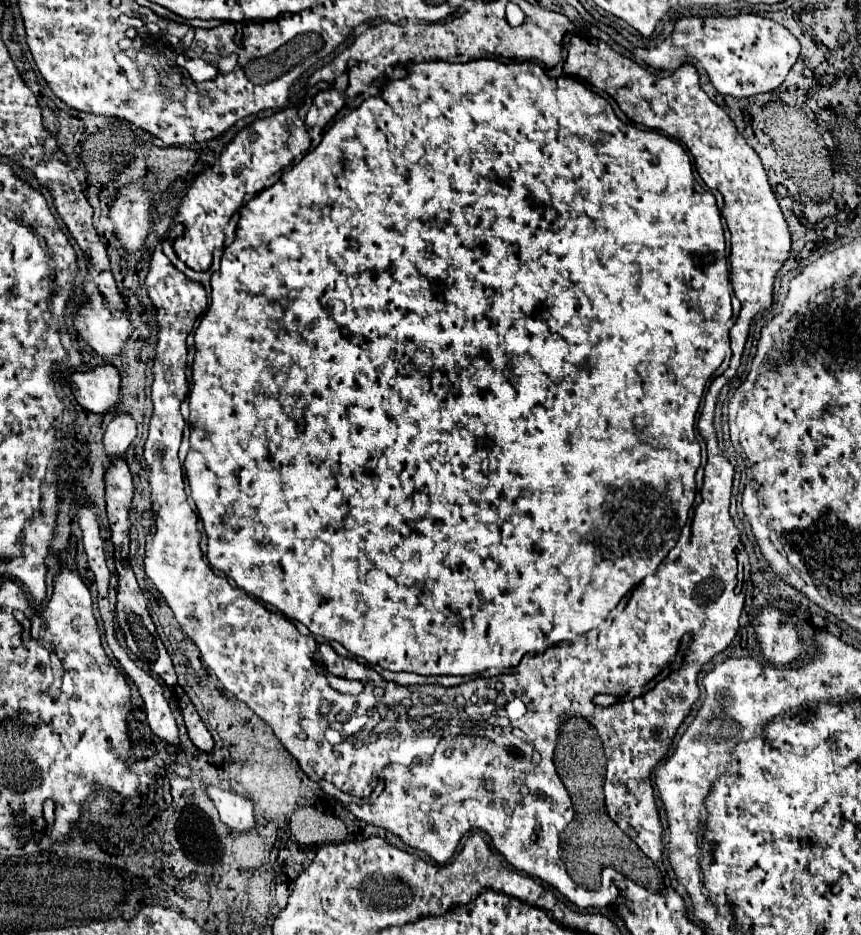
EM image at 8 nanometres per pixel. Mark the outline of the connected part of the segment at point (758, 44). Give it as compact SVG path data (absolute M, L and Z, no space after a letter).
M738 14L735 17L680 18L672 36L664 44L648 50L650 53L645 54L641 64L658 77L670 76L686 58L692 58L702 64L720 94L754 96L770 92L786 80L798 60L800 44L784 26L770 18Z

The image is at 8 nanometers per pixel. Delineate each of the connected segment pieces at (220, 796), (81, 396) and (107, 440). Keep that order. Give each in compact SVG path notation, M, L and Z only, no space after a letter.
M206 788L208 796L212 798L220 820L234 832L250 832L256 826L252 802L246 796L226 792L220 788Z
M110 364L72 374L70 386L78 404L100 416L112 412L122 402L120 374Z
M116 412L103 436L104 450L110 456L110 460L122 458L136 436L136 423L130 414Z

